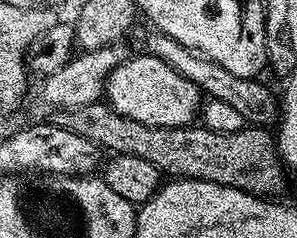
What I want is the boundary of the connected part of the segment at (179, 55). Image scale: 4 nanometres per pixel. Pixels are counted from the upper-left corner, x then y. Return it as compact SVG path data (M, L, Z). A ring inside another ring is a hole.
M152 33L152 36L148 39L146 51L147 54L152 55L154 58L166 61L166 65L170 65L170 69L182 73L182 77L186 77L186 81L190 81L195 85L208 99L226 101L226 105L231 105L237 113L242 113L245 124L268 129L271 128L271 123L273 126L277 122L277 96L275 99L272 96L271 89L263 87L259 78L234 77L234 73L229 73L226 69L222 69L222 65L204 58L203 55L197 55L195 51L178 41L174 41L174 37L169 35Z

